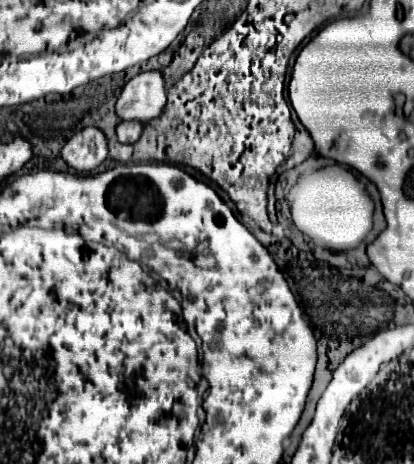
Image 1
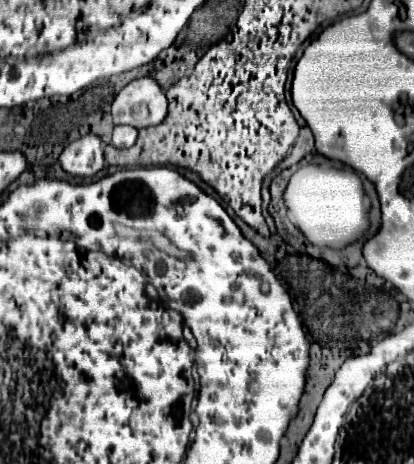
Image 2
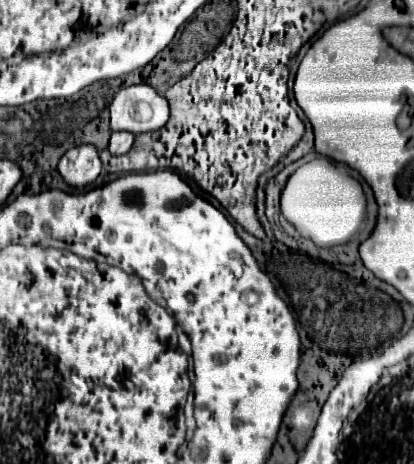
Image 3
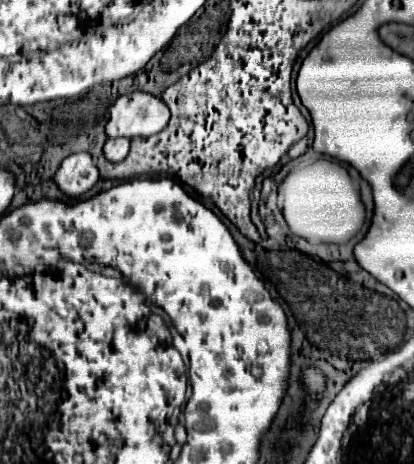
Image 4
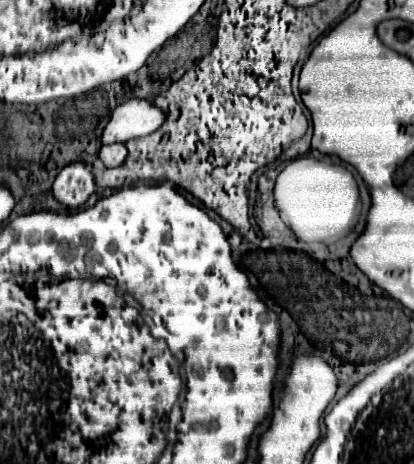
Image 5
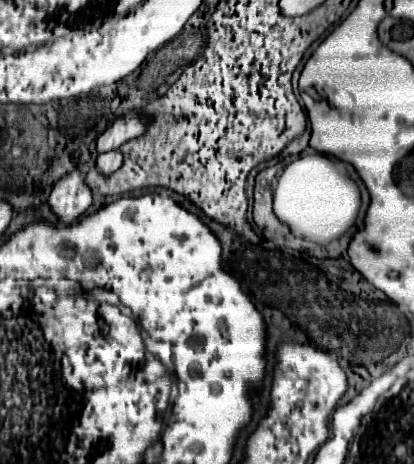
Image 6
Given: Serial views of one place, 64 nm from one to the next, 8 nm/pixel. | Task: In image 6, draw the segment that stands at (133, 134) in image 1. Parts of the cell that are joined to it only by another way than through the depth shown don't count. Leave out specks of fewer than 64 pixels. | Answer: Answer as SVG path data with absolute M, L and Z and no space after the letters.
M110 150L110 152L98 154L98 166L100 166L102 174L110 176L112 172L116 172L122 166L122 152L120 150Z

